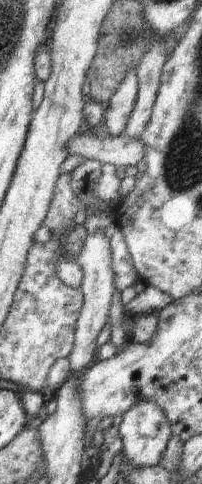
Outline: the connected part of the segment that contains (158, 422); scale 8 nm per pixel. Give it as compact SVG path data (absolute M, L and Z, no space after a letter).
M151 400L138 401L129 411L126 411L123 414L118 432L122 439L124 459L131 468L159 465L169 438L172 436L170 423L167 421L166 415L158 404Z

